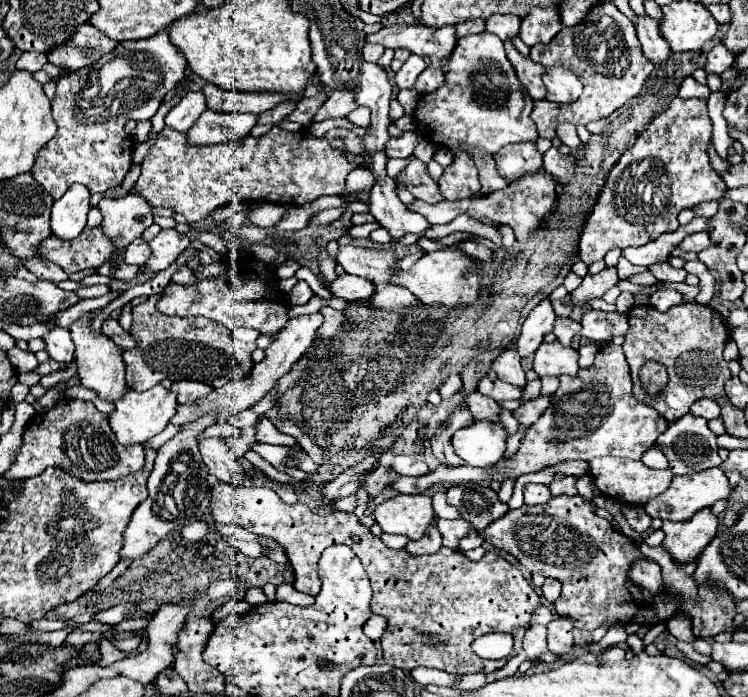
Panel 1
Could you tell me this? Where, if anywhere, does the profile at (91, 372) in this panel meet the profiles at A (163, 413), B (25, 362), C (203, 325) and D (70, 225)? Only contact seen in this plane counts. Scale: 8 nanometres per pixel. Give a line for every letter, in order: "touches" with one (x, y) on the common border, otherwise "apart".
A: touches (122, 396)
B: apart
C: touches (124, 369)
D: apart

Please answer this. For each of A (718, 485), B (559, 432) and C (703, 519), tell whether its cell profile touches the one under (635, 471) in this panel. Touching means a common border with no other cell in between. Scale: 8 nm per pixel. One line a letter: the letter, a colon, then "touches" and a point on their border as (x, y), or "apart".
A: touches (661, 492)
B: touches (614, 456)
C: apart

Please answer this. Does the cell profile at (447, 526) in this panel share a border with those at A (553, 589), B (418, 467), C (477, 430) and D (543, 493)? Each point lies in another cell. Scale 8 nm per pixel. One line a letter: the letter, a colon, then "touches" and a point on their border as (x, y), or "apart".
A: apart
B: apart
C: apart
D: apart

